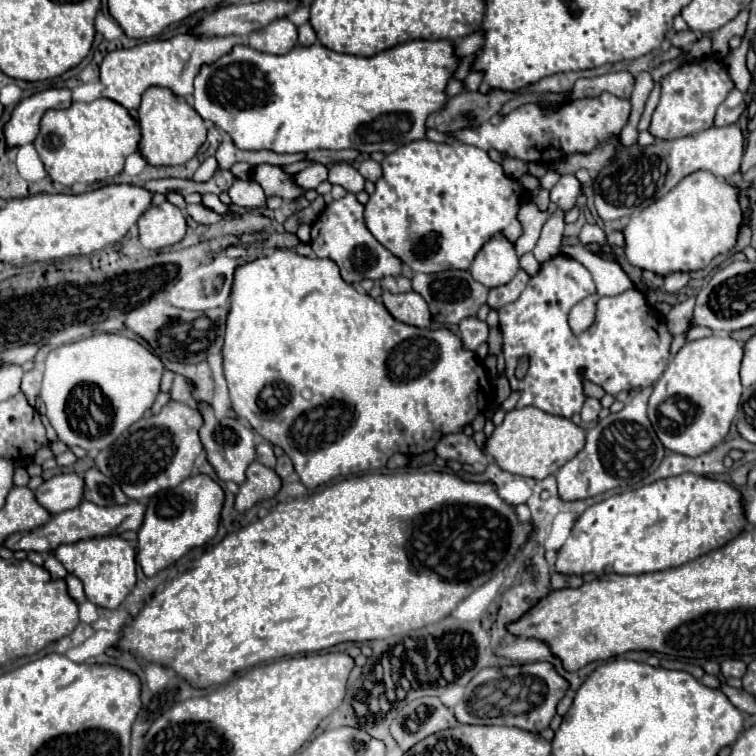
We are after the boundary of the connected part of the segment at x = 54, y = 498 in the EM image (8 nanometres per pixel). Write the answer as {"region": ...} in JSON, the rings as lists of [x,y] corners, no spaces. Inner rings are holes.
{"region":[[[58,474],[46,482],[42,482],[34,496],[42,508],[46,508],[52,516],[64,510],[76,508],[82,502],[84,482],[78,474]]]}

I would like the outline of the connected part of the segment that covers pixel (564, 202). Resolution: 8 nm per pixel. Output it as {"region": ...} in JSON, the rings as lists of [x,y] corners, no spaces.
{"region":[[[564,174],[558,184],[550,190],[550,200],[566,214],[568,210],[574,208],[576,198],[580,194],[580,182],[574,174]]]}

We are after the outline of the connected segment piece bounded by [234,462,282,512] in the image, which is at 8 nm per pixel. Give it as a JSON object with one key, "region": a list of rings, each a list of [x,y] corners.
{"region":[[[252,462],[246,470],[246,480],[240,484],[240,490],[234,500],[234,508],[244,512],[250,510],[254,504],[272,498],[282,486],[282,480],[276,476],[272,468],[266,468],[260,462]]]}

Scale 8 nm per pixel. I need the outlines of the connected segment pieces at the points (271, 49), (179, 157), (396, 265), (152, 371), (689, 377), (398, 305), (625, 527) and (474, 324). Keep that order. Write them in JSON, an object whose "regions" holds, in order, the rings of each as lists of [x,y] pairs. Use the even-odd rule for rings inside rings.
{"regions":[[[[278,18],[270,22],[266,28],[252,32],[248,36],[248,46],[268,54],[290,52],[296,46],[296,42],[298,42],[298,32],[288,18]]],[[[148,88],[138,108],[138,124],[142,130],[140,154],[152,166],[178,166],[188,162],[206,140],[206,124],[200,114],[168,88]]],[[[346,194],[344,198],[334,200],[326,206],[320,218],[312,224],[310,246],[318,258],[334,260],[340,268],[342,278],[350,284],[356,284],[364,278],[380,280],[384,276],[398,276],[402,270],[402,262],[368,232],[364,224],[364,206],[356,200],[354,194]]],[[[102,332],[72,344],[58,346],[46,358],[46,368],[40,388],[40,396],[46,404],[46,418],[66,446],[80,446],[86,450],[108,448],[126,428],[130,428],[136,420],[142,418],[146,410],[150,410],[160,390],[162,372],[164,366],[154,354],[150,354],[136,340],[130,340],[120,334]]],[[[708,336],[702,340],[686,342],[672,358],[672,364],[668,364],[668,370],[664,370],[660,380],[654,384],[654,392],[648,400],[648,418],[668,450],[686,456],[700,456],[704,452],[710,452],[718,442],[722,442],[738,412],[738,402],[744,390],[738,374],[742,356],[744,350],[736,340]],[[668,398],[688,402],[688,410],[682,412],[684,420],[680,424],[666,420],[662,414],[658,414],[660,404]]],[[[382,292],[382,302],[396,320],[416,326],[416,328],[428,328],[430,312],[428,312],[426,300],[420,294],[416,294],[416,292],[406,292],[406,294]]],[[[696,474],[656,480],[592,504],[558,550],[554,572],[576,576],[588,572],[644,574],[676,568],[728,544],[742,532],[744,524],[738,488]]],[[[464,318],[460,324],[460,338],[462,338],[462,344],[464,348],[468,350],[476,350],[482,342],[486,342],[488,338],[488,324],[478,320],[478,318]]]]}

